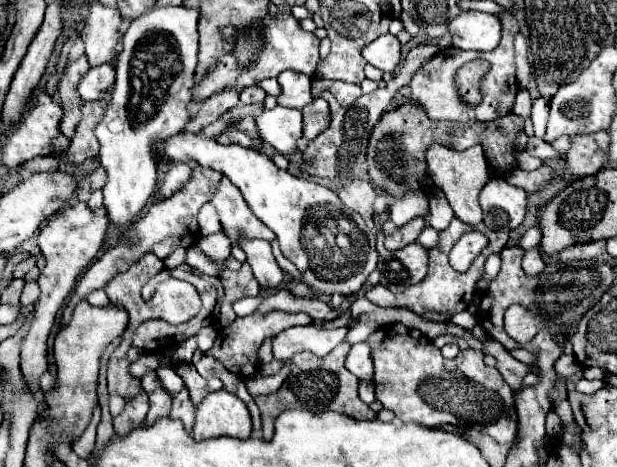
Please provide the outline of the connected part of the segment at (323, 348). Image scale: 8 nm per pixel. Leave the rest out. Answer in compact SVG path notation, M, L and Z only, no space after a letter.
M315 323L291 327L273 337L273 355L275 359L289 361L299 351L311 351L319 357L333 351L341 341L345 341L349 327L323 329Z

